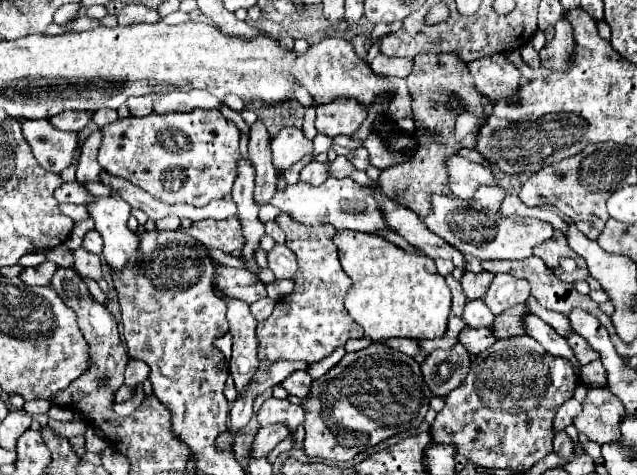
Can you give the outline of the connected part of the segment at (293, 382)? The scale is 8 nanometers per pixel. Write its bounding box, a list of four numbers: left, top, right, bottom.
[281,372,313,400]

